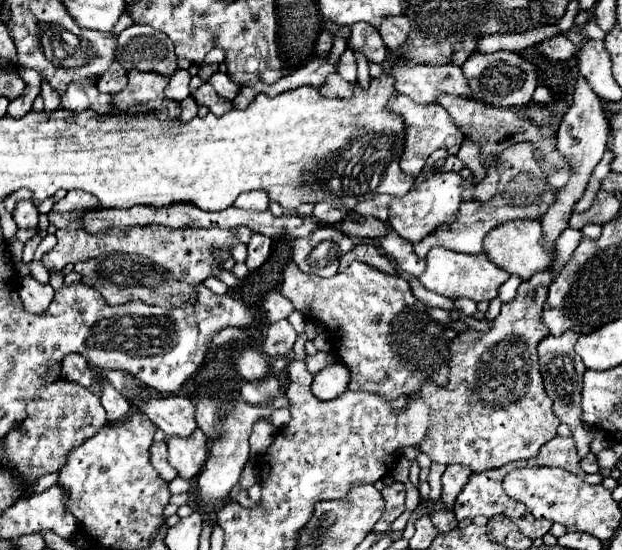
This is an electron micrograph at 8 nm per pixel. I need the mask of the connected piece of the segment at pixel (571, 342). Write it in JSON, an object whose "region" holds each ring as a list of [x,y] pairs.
{"region":[[[571,329],[565,331],[559,337],[547,335],[541,343],[539,343],[539,365],[541,365],[541,375],[543,375],[543,383],[547,389],[547,395],[553,399],[553,411],[559,417],[561,423],[567,423],[573,439],[577,443],[577,451],[579,457],[585,457],[589,453],[589,445],[595,439],[595,433],[591,431],[591,427],[581,419],[581,387],[583,387],[583,373],[585,373],[585,365],[581,361],[581,357],[575,353],[575,343],[577,337]]]}

